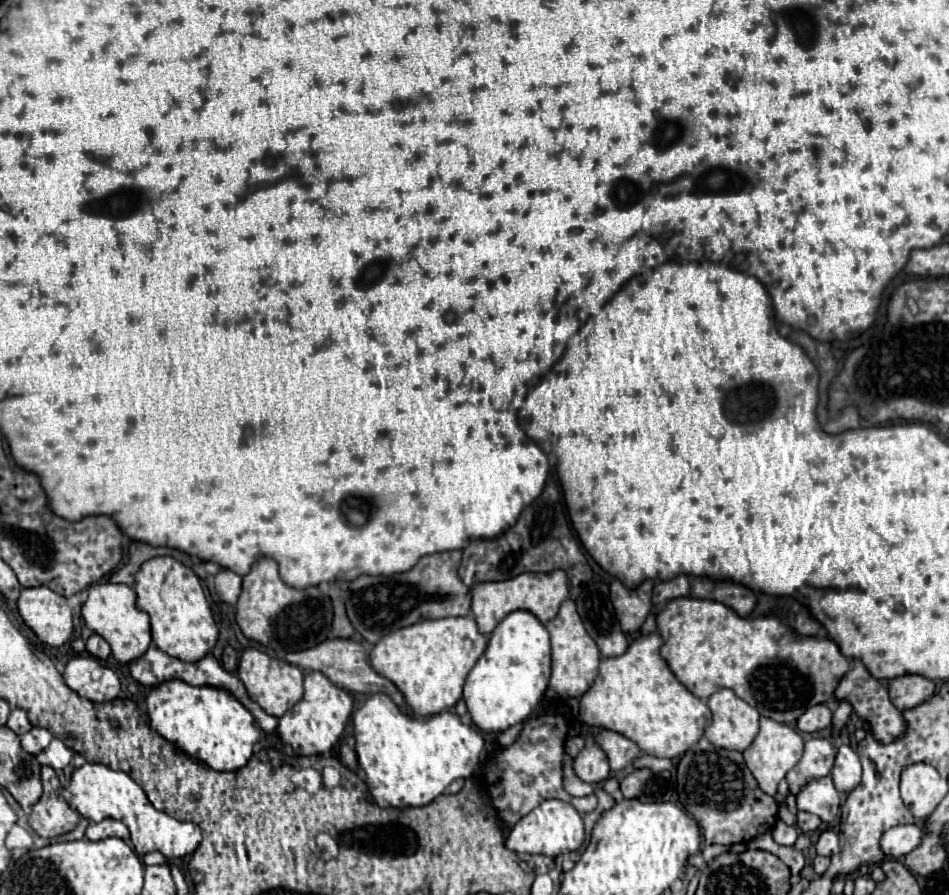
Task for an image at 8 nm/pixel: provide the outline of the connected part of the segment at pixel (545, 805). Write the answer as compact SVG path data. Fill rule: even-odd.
M548 799L542 801L536 809L532 809L526 817L522 817L510 831L506 839L506 847L510 847L516 853L540 853L548 857L556 857L562 853L576 851L584 843L584 823L580 813L566 801L560 799Z

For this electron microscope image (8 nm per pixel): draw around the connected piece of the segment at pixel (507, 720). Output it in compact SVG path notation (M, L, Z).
M530 611L506 615L488 639L484 655L466 677L464 701L472 723L486 733L502 733L522 723L542 701L550 681L550 635Z

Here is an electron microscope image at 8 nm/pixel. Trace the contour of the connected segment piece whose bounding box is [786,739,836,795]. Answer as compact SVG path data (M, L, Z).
M810 739L804 743L804 755L798 765L786 775L790 793L798 795L814 779L830 775L836 751L828 739Z

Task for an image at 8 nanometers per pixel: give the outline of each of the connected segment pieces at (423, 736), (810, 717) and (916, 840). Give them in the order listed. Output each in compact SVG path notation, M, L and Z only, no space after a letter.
M376 693L366 699L366 703L354 711L354 739L356 739L356 755L358 767L366 773L366 785L370 789L372 799L378 807L422 807L434 801L438 795L446 791L446 787L458 777L470 777L474 767L478 765L480 751L484 747L482 735L470 727L462 725L458 715L452 711L444 711L430 719L412 719L410 715L400 713L394 701L386 693Z
M814 705L798 719L800 733L814 733L814 731L826 729L830 725L832 725L832 713L826 705Z
M916 823L896 825L890 831L886 831L886 835L882 835L882 851L888 857L908 855L912 849L916 849L922 843L924 835L926 831Z

